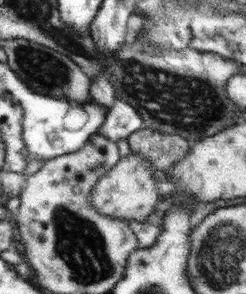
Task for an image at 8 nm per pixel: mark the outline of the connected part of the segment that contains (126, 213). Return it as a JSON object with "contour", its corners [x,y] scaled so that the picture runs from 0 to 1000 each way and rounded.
{"contour":[[[537,520],[496,534],[447,585],[398,616],[370,660],[370,690],[415,728],[537,755],[585,755],[634,714],[650,687],[650,639],[626,609],[626,575],[610,541],[577,520]]]}

